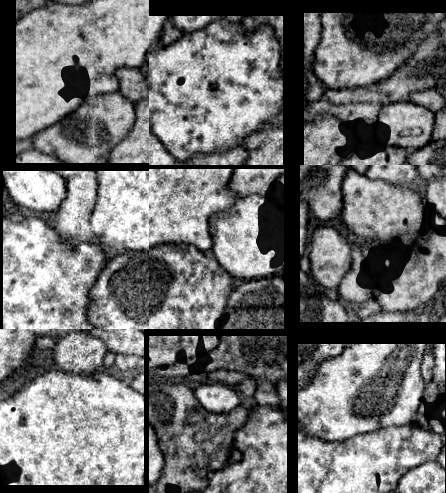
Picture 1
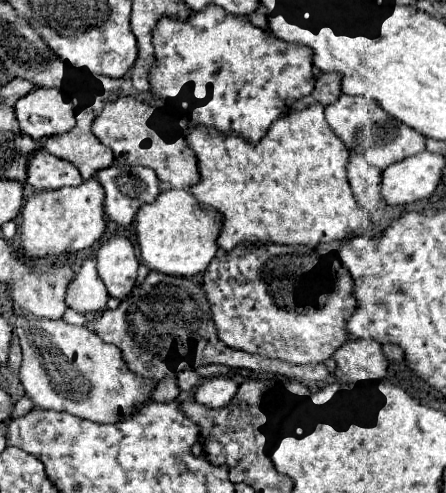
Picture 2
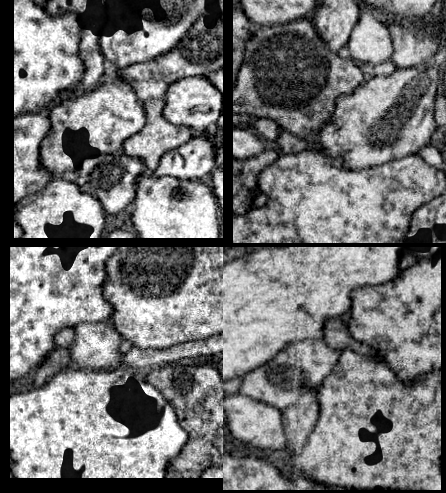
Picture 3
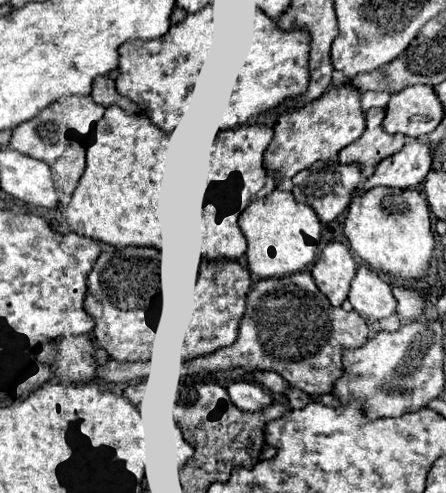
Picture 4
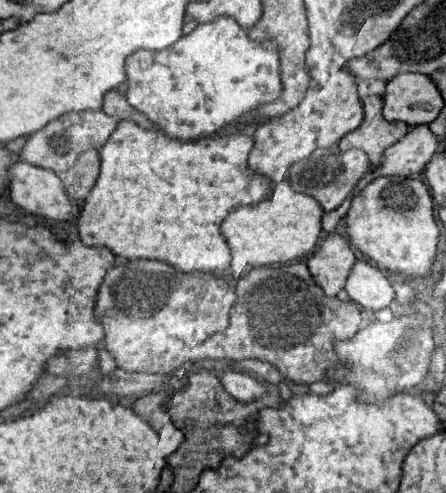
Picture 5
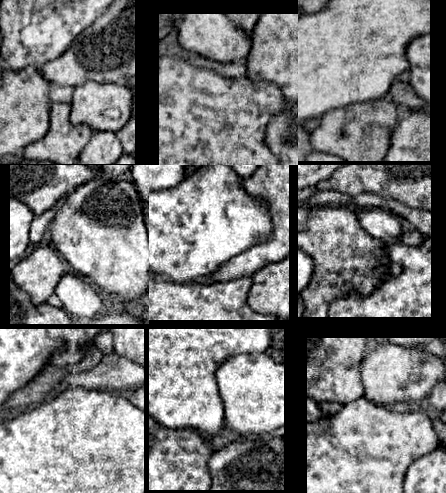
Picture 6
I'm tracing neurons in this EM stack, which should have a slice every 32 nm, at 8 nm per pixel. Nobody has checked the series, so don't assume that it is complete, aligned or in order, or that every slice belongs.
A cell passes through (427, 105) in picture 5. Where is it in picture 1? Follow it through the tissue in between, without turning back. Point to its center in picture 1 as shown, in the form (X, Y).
(403, 124)

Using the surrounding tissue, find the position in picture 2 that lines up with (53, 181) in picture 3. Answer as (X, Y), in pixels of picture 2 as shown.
(182, 190)

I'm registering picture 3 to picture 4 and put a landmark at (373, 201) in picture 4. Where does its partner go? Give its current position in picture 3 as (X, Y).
(160, 192)

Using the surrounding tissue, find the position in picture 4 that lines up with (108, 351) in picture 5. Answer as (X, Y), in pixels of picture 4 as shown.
(101, 340)

